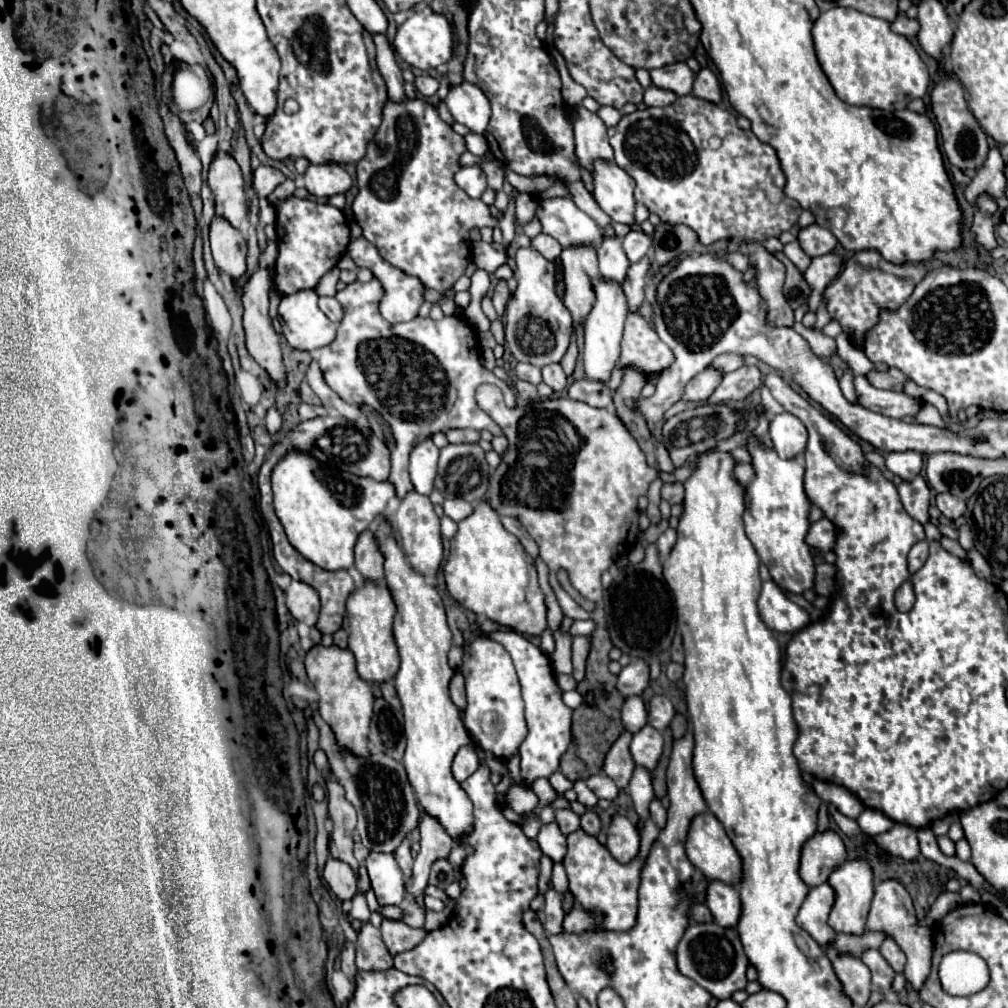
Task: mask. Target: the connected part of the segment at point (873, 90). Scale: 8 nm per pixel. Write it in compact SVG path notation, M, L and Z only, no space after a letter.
M830 8L822 12L820 18L814 22L812 40L814 40L814 50L816 50L816 56L818 56L818 62L824 74L834 86L838 98L844 100L846 104L870 106L870 108L880 108L880 110L902 110L906 108L910 100L924 98L928 90L930 76L928 76L928 68L922 62L918 50L910 44L906 36L892 32L886 20L868 16L852 8Z

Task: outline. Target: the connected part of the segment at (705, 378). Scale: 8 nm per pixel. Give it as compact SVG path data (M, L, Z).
M706 366L700 374L696 374L688 382L686 392L684 392L684 400L696 400L696 402L706 400L716 390L716 386L720 384L720 380L722 380L722 374L716 368Z

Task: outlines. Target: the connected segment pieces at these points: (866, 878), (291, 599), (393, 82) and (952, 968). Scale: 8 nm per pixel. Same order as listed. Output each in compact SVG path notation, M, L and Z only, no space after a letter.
M864 858L846 860L836 870L832 870L832 874L828 876L828 884L832 886L832 890L836 894L836 902L834 902L832 912L828 916L828 924L836 932L862 934L864 926L866 926L866 916L868 916L868 910L870 910L870 902L872 902L872 896L874 896L874 874L872 874L870 864Z
M292 580L292 584L286 590L286 606L290 614L308 626L314 626L320 612L320 598L312 586Z
M376 34L374 36L374 44L376 44L376 62L378 62L378 70L386 82L388 88L388 100L390 102L404 102L406 94L404 94L404 78L402 72L394 60L394 52L386 40L384 34Z
M950 952L940 962L942 988L952 996L970 996L980 992L990 978L988 964L972 952Z

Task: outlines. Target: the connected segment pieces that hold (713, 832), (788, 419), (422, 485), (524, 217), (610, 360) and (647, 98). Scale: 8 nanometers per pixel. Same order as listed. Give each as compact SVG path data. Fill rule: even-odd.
M702 812L692 818L686 838L686 856L688 860L708 878L708 880L722 880L726 884L738 884L742 876L742 862L732 846L730 838L724 832L724 826L720 826L720 820L712 812Z
M782 412L770 422L770 438L780 458L796 458L806 450L806 426L788 412Z
M432 438L416 444L410 454L410 478L420 494L430 494L434 488L436 466L438 466L438 448L434 446Z
M520 194L516 198L516 218L518 218L520 226L524 226L526 222L532 220L534 210L536 210L536 200L532 194Z
M600 280L594 286L596 292L596 302L592 312L588 314L586 322L584 322L584 368L586 368L586 376L590 380L598 380L598 382L608 382L612 370L616 368L618 360L620 360L620 340L622 340L622 330L624 330L624 320L628 316L628 306L626 306L626 298L622 292L622 286L616 282L606 282Z
M650 86L644 92L644 104L646 106L670 106L676 100L676 94L670 90L662 90L658 86Z

